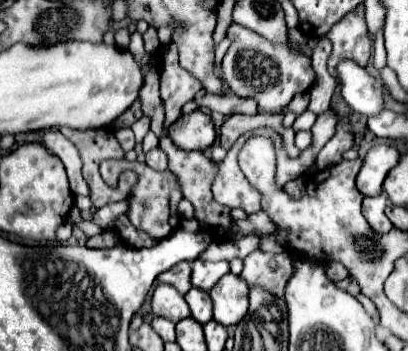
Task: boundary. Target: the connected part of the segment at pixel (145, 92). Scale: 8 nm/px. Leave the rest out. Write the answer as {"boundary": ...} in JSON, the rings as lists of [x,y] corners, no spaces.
{"boundary":[[[150,66],[142,68],[144,72],[144,84],[140,88],[140,100],[142,100],[142,112],[152,118],[152,130],[156,136],[162,134],[162,100],[158,92],[158,72]]]}

